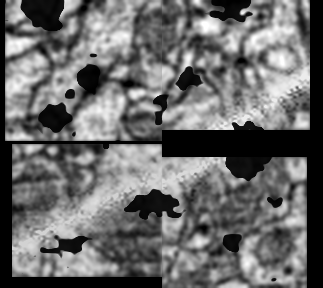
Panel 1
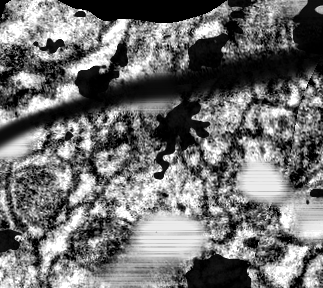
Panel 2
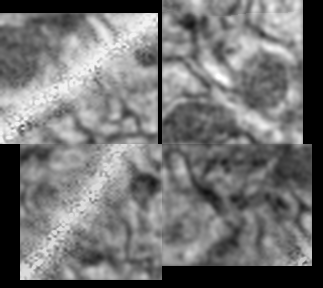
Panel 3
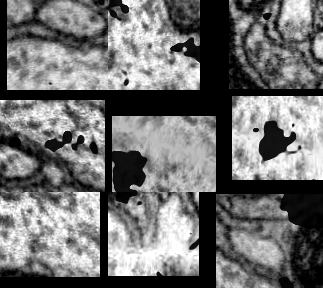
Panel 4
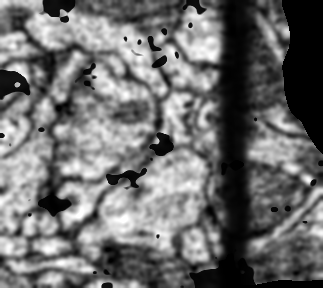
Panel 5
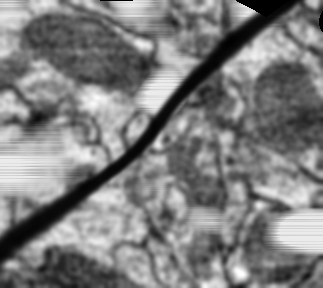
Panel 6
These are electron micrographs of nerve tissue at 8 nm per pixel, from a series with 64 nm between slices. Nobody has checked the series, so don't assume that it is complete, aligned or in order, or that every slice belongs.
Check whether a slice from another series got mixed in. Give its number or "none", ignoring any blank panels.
4

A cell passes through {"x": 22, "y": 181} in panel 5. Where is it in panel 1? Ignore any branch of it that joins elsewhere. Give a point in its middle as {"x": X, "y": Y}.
{"x": 37, "y": 185}

